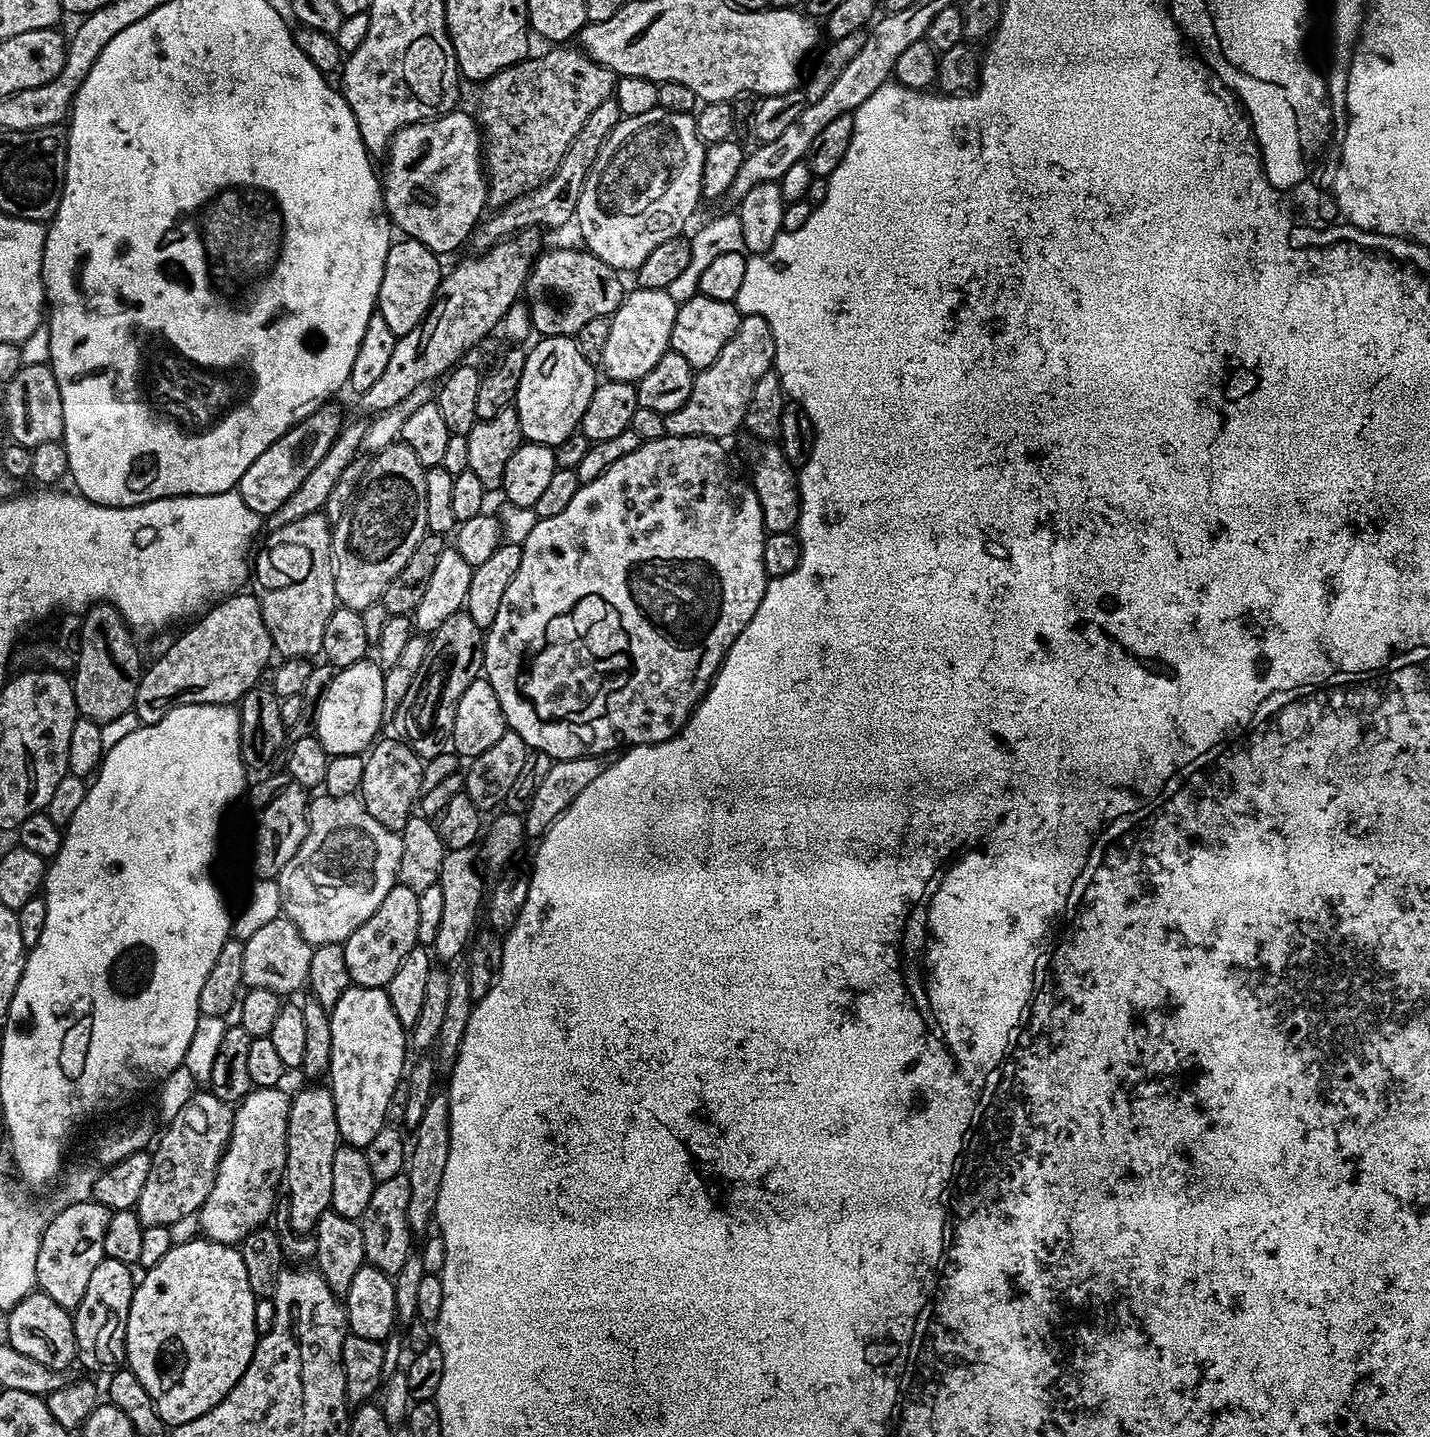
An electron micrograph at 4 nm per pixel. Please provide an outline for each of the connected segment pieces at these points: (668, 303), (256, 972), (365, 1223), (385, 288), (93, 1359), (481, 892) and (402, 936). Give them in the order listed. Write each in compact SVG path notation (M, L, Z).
M636 286L633 289L633 292L631 289L625 295L624 301L617 306L616 311L610 317L610 334L606 341L606 350L602 361L603 375L609 380L638 382L643 376L650 374L650 370L654 370L658 358L662 358L662 354L669 351L672 342L672 327L674 326L674 318L678 307L674 298L670 298L668 291L663 288Z
M287 918L261 926L244 941L242 950L244 984L249 989L270 990L281 998L287 997L287 992L296 992L300 987L303 989L308 983L312 949L313 945L308 944L306 938L302 938L298 926L294 926L294 922L290 922Z
M401 1174L394 1178L386 1178L377 1183L374 1194L370 1194L370 1202L366 1210L359 1218L362 1230L362 1246L364 1247L365 1261L371 1267L382 1270L386 1275L393 1278L402 1270L406 1258L413 1255L414 1233L408 1225L407 1211L410 1207L410 1182L407 1175Z
M407 238L397 239L386 254L386 266L382 274L382 286L378 290L376 307L378 314L386 318L390 330L394 330L398 338L410 335L424 323L424 317L428 315L428 309L432 307L440 285L440 260L441 257L422 246L422 242Z
M105 1259L98 1262L94 1275L86 1285L82 1302L74 1309L74 1338L79 1363L88 1368L115 1369L125 1363L124 1343L126 1342L126 1322L130 1314L130 1302L134 1291L133 1269L122 1262Z
M475 847L445 851L439 885L442 890L442 919L438 921L438 934L431 947L437 961L458 961L465 955L474 933L477 931L476 919L481 919L482 905L486 900L486 884L480 881L481 869L478 867L478 852Z
M396 883L390 894L382 898L382 906L378 906L378 910L374 910L374 914L370 914L370 918L366 918L366 922L362 922L362 926L358 926L358 930L354 930L354 934L350 934L350 938L344 941L346 970L350 970L350 978L355 987L387 989L390 978L394 978L398 966L402 966L402 958L406 958L406 954L410 954L410 950L417 947L419 897L420 894L410 886Z

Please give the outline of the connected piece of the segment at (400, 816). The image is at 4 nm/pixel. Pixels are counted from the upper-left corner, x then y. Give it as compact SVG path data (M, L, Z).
M399 738L377 739L367 753L362 774L362 786L358 793L366 810L377 822L382 822L391 832L404 831L406 822L413 816L422 795L422 776L425 761Z

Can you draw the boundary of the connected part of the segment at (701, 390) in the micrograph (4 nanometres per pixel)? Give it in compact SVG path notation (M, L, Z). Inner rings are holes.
M741 315L734 338L722 346L722 354L693 375L690 398L678 410L664 417L665 430L670 436L705 436L723 441L731 432L741 431L750 394L762 374L773 371L776 362L774 334L770 322L761 316Z

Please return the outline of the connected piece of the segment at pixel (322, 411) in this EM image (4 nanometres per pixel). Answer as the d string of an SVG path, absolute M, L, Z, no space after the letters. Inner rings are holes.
M325 402L315 408L309 416L302 418L302 422L295 424L267 450L258 454L258 458L254 458L238 485L242 502L246 502L246 506L250 506L250 510L254 510L261 518L271 518L278 506L282 506L282 502L286 502L286 498L290 498L290 494L294 494L294 490L298 490L298 486L306 482L310 470L314 470L314 466L318 466L322 458L326 458L326 450L330 450L341 429L340 408L336 402Z

